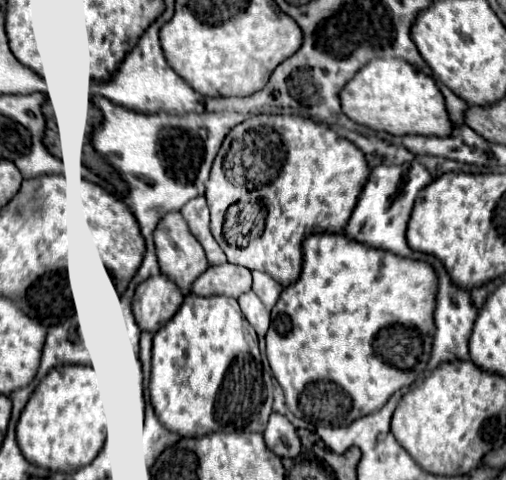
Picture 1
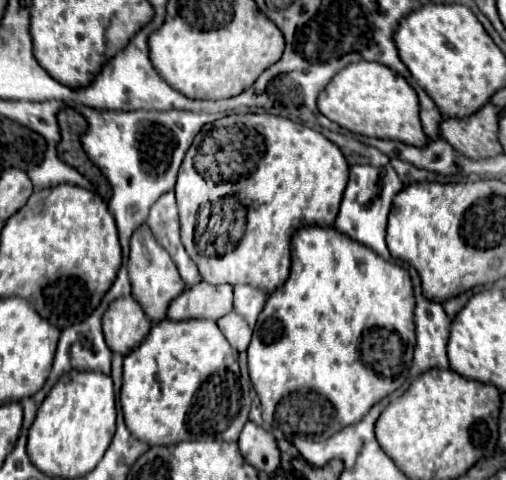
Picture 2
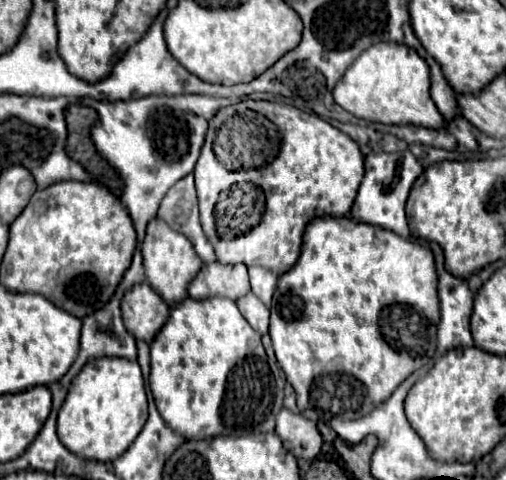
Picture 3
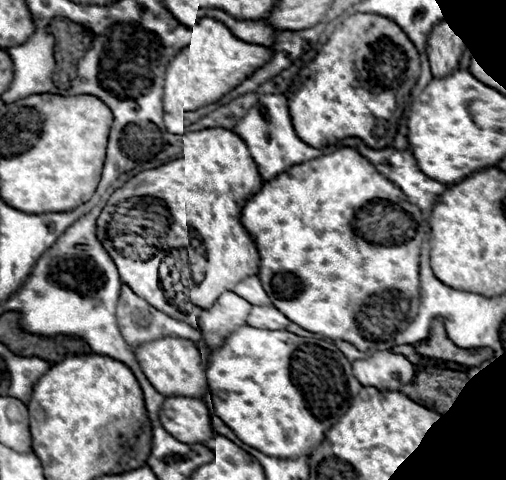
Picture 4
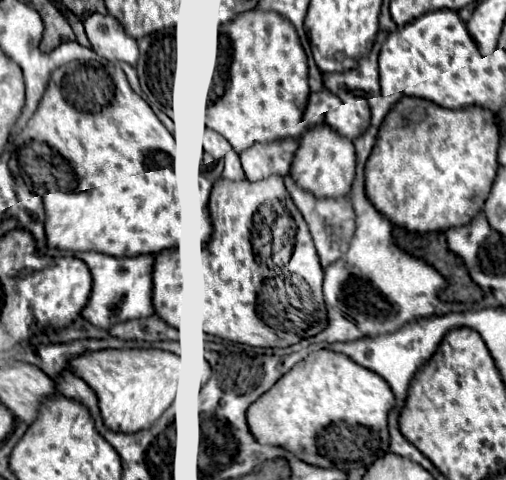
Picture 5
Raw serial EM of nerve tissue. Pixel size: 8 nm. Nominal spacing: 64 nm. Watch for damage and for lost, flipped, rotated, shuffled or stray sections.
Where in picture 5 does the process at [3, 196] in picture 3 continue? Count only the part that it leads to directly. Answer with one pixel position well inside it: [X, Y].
[505, 209]

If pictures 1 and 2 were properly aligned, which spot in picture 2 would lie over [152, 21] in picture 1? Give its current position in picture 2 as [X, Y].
[136, 25]

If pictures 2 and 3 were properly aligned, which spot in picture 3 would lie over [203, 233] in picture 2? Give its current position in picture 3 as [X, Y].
[222, 213]

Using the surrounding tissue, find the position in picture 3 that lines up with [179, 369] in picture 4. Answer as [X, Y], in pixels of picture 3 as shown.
[172, 275]

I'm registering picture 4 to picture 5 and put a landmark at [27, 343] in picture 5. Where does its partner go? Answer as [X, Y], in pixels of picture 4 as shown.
[319, 48]

